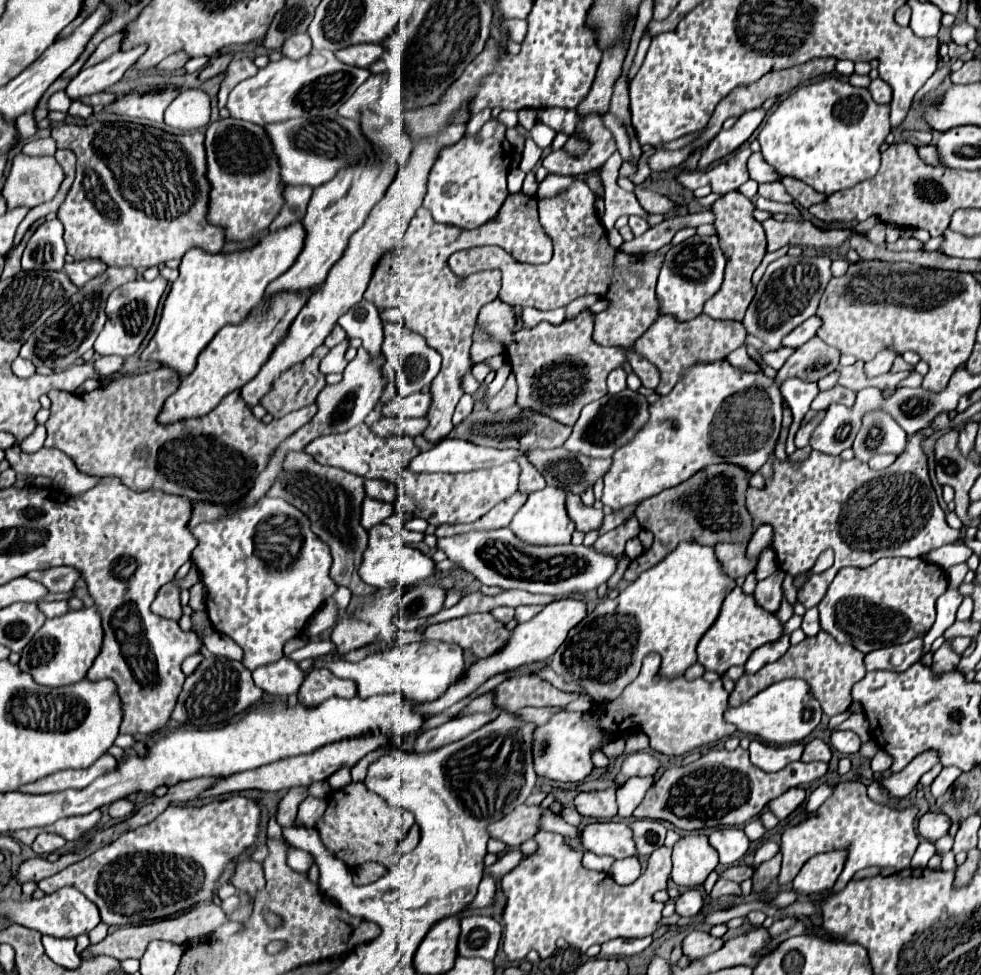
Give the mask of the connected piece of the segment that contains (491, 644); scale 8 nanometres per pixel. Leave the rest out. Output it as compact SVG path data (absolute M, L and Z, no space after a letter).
M470 614L464 618L448 620L424 630L428 640L442 640L458 644L462 650L476 658L486 658L498 652L510 638L510 630L492 614Z

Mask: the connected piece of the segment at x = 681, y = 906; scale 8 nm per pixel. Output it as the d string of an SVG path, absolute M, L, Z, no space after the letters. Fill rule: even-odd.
M696 888L686 890L684 894L680 894L676 898L676 914L682 918L690 918L696 916L702 910L702 896Z

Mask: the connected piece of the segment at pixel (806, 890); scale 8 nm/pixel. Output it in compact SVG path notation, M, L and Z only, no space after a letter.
M832 850L810 858L802 866L800 874L794 878L794 890L800 896L808 896L808 894L822 894L824 890L832 888L844 868L846 856L848 856L846 850Z

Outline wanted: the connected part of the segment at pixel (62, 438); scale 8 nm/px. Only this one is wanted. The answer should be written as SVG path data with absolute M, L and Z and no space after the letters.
M161 366L160 370L150 374L114 380L110 382L110 386L98 388L94 392L70 394L62 390L52 390L48 392L52 406L50 406L50 418L46 422L48 438L44 446L62 450L66 456L74 460L76 468L88 476L118 476L122 484L134 488L136 470L152 468L160 476L164 476L158 478L158 490L166 494L180 494L194 502L204 502L204 504L230 506L238 502L242 496L246 496L246 492L250 492L250 486L254 486L256 476L266 468L276 448L316 414L316 404L312 404L294 410L284 418L272 420L270 424L264 424L262 420L254 418L250 406L242 400L240 390L234 390L212 412L208 412L202 418L188 418L172 424L160 424L158 414L162 410L162 404L170 394L176 392L176 386L180 386L178 372Z

